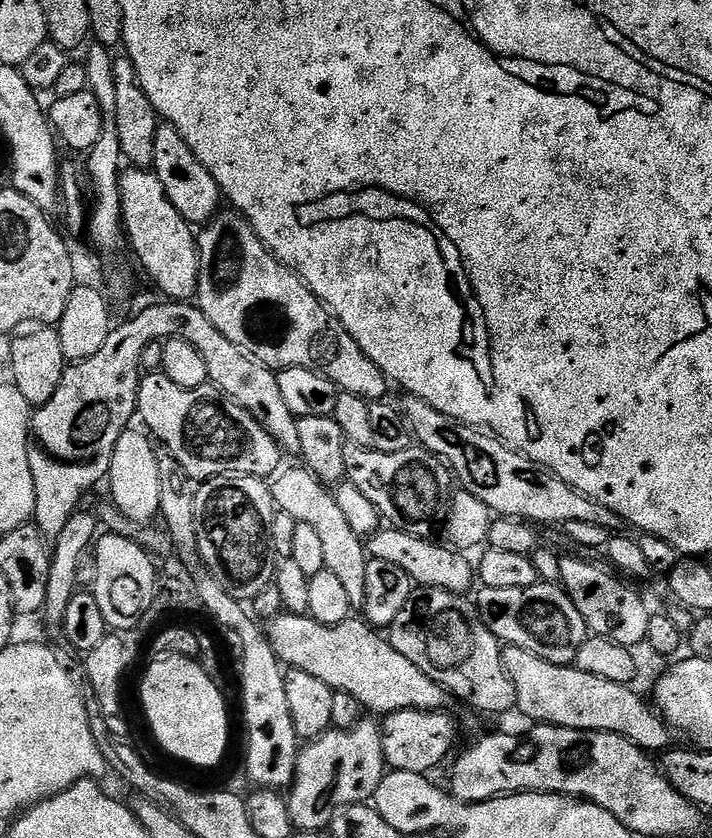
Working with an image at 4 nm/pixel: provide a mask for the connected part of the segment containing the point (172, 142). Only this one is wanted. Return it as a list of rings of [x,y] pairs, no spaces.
[[[161,123],[156,129],[152,168],[166,190],[166,198],[170,198],[174,210],[178,210],[189,224],[203,226],[221,211],[222,193],[218,182],[214,182],[210,170],[198,162],[194,150],[186,146],[186,138],[182,138],[172,124]]]

